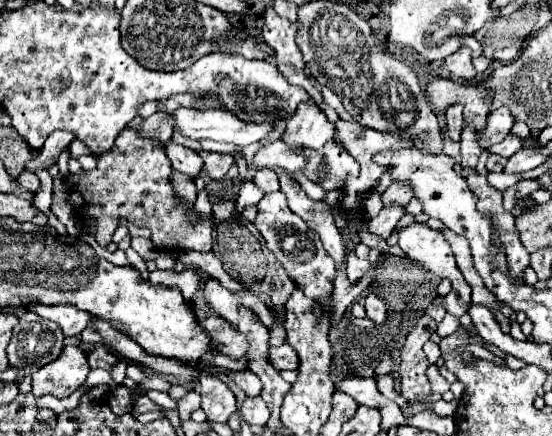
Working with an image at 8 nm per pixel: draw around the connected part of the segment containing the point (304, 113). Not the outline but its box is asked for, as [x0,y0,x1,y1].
[282,102,336,148]

